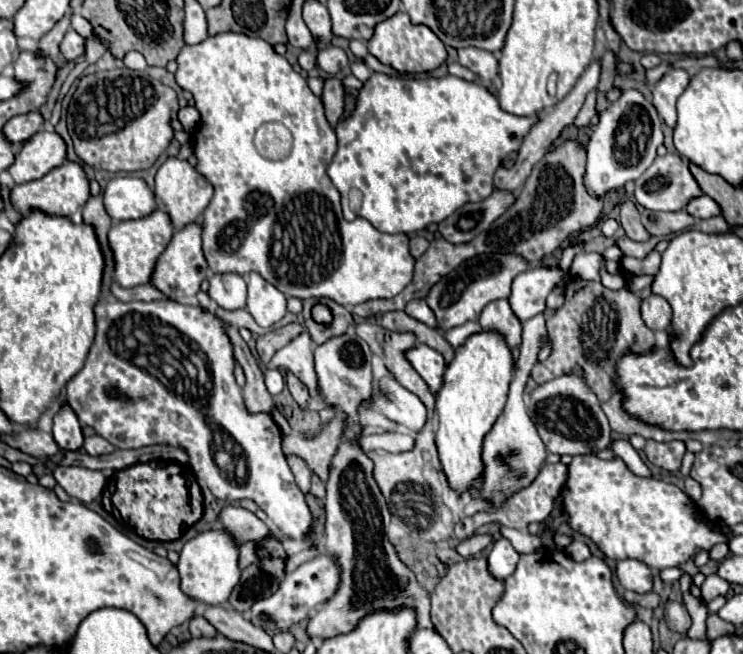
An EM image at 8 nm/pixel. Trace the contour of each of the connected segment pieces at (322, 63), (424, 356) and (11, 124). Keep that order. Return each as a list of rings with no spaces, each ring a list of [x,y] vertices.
[[[329,45],[327,49],[319,51],[317,65],[319,65],[319,69],[323,69],[323,73],[337,75],[337,73],[341,73],[341,69],[345,69],[349,65],[349,59],[343,49]]]
[[[421,343],[415,349],[407,351],[407,359],[415,367],[415,371],[423,377],[423,381],[429,385],[429,391],[437,395],[443,385],[443,371],[445,371],[443,355]]]
[[[31,111],[31,113],[15,115],[13,119],[9,119],[3,127],[3,133],[11,143],[17,145],[17,143],[31,139],[37,131],[41,131],[43,123],[45,123],[43,115],[39,111]]]

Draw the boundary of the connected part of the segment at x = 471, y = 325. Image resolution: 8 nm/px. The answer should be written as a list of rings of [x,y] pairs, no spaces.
[[[469,321],[469,323],[463,323],[463,325],[459,325],[459,327],[453,327],[451,331],[443,331],[443,337],[457,349],[471,333],[475,333],[475,331],[479,331],[479,329],[481,329],[479,323]]]

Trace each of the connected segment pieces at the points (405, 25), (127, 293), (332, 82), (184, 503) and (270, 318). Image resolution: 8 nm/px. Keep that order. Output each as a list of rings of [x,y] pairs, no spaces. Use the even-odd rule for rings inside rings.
[[[395,13],[375,27],[375,35],[369,41],[369,53],[399,73],[429,73],[447,59],[447,49],[441,39],[429,27],[413,25],[407,13]]]
[[[113,285],[113,295],[121,301],[161,301],[167,299],[155,285],[139,285],[133,289],[123,289],[119,285]]]
[[[329,77],[323,87],[323,105],[325,105],[325,115],[329,123],[335,127],[345,111],[345,89],[343,81],[337,77]]]
[[[149,461],[117,471],[103,491],[105,509],[115,509],[135,527],[137,535],[149,541],[175,541],[185,527],[195,525],[203,515],[203,493],[191,471],[177,463]]]
[[[247,273],[247,311],[261,327],[273,327],[287,313],[287,297],[259,273]]]

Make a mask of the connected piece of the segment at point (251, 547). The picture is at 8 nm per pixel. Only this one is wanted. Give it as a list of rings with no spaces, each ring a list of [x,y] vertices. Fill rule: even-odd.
[[[247,541],[247,543],[241,545],[239,565],[241,565],[243,569],[245,569],[247,565],[251,565],[253,561],[257,561],[257,549],[259,549],[259,545],[257,545],[257,543],[251,543],[251,541]]]

